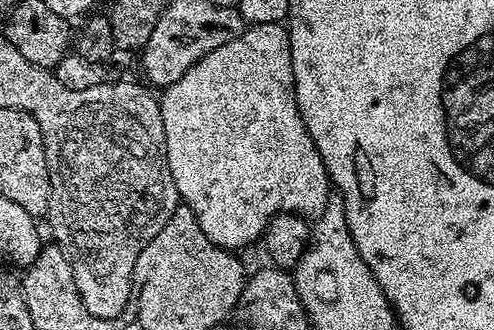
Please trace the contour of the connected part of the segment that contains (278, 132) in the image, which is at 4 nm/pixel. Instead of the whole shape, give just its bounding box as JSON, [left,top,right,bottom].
[160,23,331,252]

